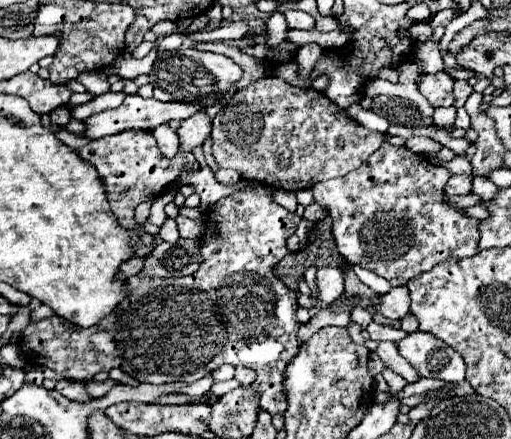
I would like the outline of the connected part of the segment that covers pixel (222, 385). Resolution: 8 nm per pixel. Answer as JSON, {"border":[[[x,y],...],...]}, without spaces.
{"border":[[[233,378],[226,382],[214,383],[214,385],[210,387],[210,391],[208,391],[208,393],[212,393],[214,397],[220,397],[222,393],[228,393],[228,391],[232,391],[233,389],[236,389],[240,386],[240,383],[238,383],[238,381],[236,381],[236,379]]]}

